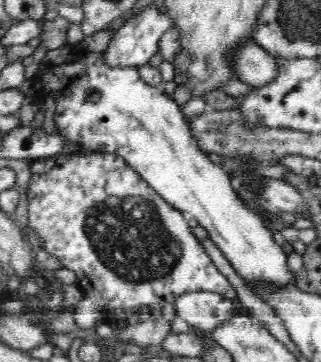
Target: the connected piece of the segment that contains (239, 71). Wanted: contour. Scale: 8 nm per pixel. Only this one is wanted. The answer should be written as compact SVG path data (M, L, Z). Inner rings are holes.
M244 40L234 49L226 51L226 62L230 63L230 70L239 81L260 87L277 79L277 57L270 56L266 50L259 47L253 40Z

